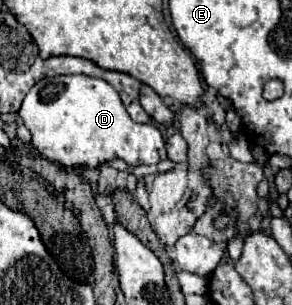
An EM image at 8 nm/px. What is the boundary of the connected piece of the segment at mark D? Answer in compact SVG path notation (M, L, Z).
M59 75L41 79L25 95L19 117L31 131L31 145L43 157L63 167L97 169L111 159L123 159L129 165L157 165L167 159L161 131L151 123L135 123L117 91L97 77Z

